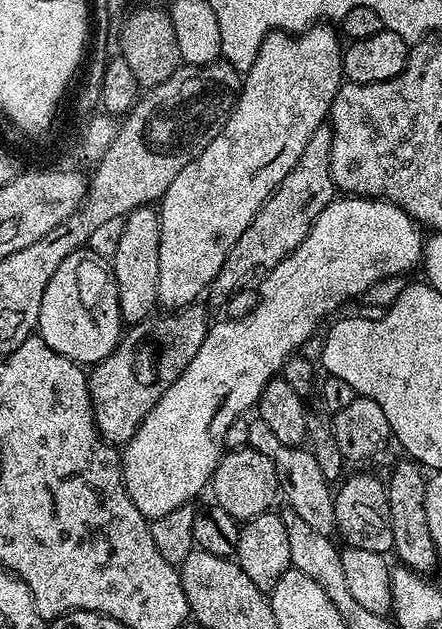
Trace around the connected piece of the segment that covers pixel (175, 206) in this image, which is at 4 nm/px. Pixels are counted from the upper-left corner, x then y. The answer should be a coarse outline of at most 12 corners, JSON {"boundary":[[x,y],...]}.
{"boundary":[[329,23],[265,36],[159,202],[158,306],[194,304],[326,124]]}

